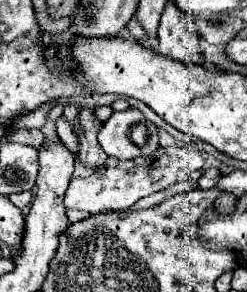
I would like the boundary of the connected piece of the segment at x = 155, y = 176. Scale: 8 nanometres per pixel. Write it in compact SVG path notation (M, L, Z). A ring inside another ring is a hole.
M161 147L157 149L157 153L153 153L153 157L139 157L139 159L133 159L133 161L117 161L113 157L109 157L101 169L97 173L93 173L91 177L73 177L71 183L69 183L69 189L63 197L65 201L65 209L77 209L77 211L89 211L89 213L107 213L109 209L115 211L115 209L129 209L133 203L137 203L141 197L147 197L155 191L161 191L173 183L181 183L181 181L187 181L189 173L197 171L203 167L203 157L197 149L193 147L167 147L161 151Z

